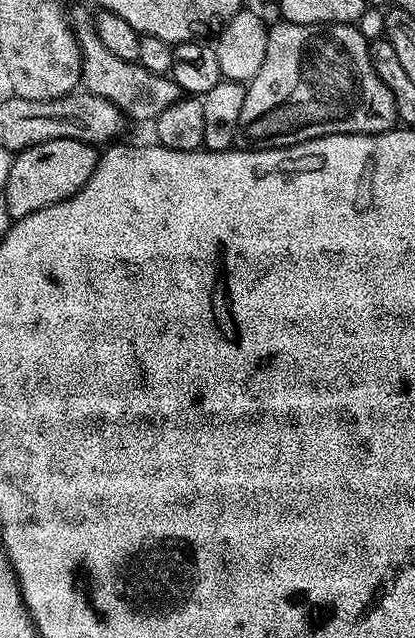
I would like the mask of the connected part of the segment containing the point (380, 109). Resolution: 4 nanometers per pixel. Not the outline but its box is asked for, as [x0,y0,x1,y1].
[239,20,397,150]

